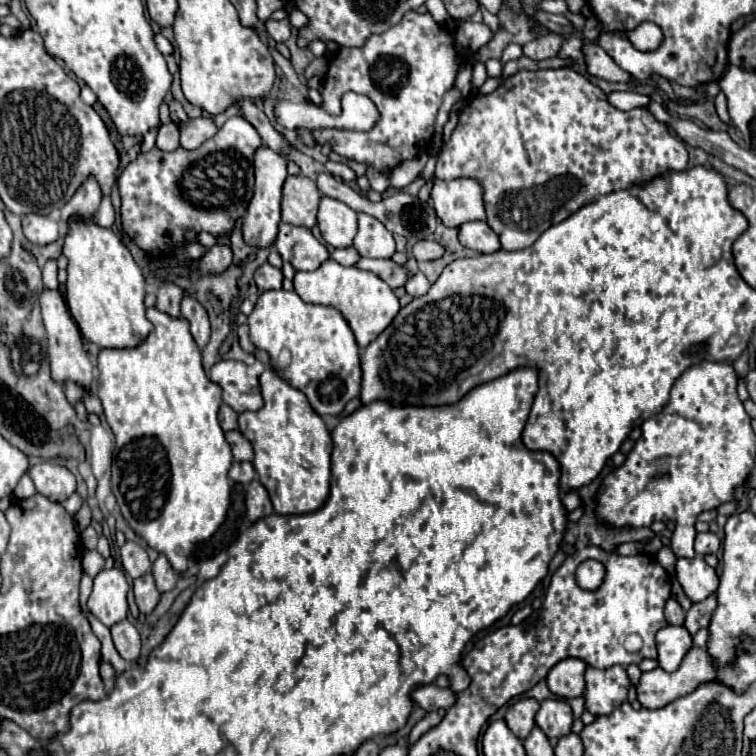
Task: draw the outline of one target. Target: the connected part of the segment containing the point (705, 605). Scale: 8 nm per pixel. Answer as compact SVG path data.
M709 595L705 601L699 601L699 603L693 603L691 609L687 611L687 617L685 617L685 627L691 631L691 635L695 635L701 627L707 627L709 621L711 621L711 615L713 611L717 609L717 595Z

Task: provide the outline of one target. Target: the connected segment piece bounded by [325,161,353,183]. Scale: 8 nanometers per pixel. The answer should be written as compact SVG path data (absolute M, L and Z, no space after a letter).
M327 161L327 163L325 163L325 169L327 169L331 175L341 177L345 183L347 183L347 181L353 181L353 171L351 171L345 163L331 163L331 161Z

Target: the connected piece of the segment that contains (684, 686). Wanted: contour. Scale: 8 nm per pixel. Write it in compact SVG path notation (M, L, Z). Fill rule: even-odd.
M691 647L691 651L685 655L685 659L683 659L683 663L681 663L681 667L677 671L667 673L661 667L657 667L653 671L643 673L641 679L639 679L639 685L637 685L637 699L647 709L661 709L667 703L693 693L699 685L709 683L709 681L719 681L719 683L731 687L735 693L743 693L747 689L747 685L749 685L749 679L747 681L743 681L743 679L745 677L735 677L731 667L713 665L713 657L707 653L707 647Z

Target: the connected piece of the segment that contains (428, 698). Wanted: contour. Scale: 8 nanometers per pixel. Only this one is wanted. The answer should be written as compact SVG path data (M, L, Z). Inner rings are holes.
M431 683L431 685L419 687L413 693L413 699L425 711L437 711L437 709L449 709L455 703L457 693L453 693L449 687L447 689L441 689L435 683Z

